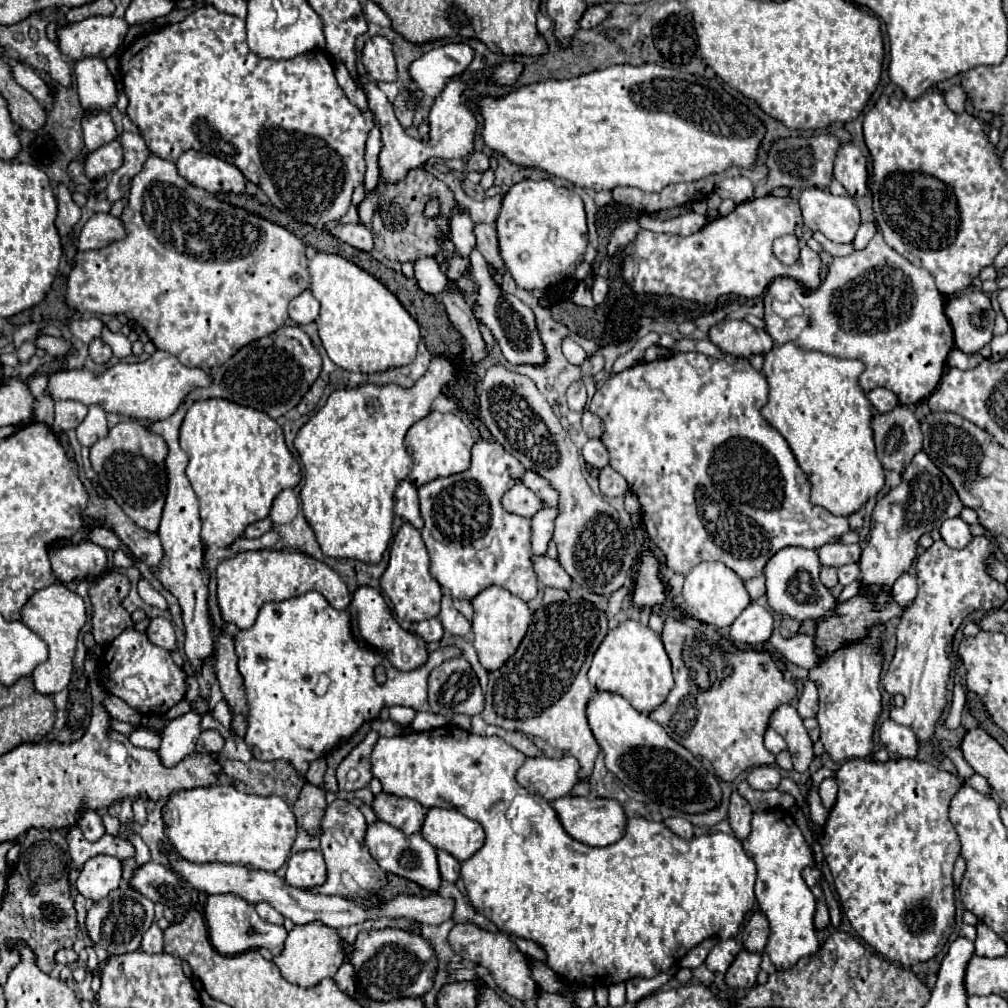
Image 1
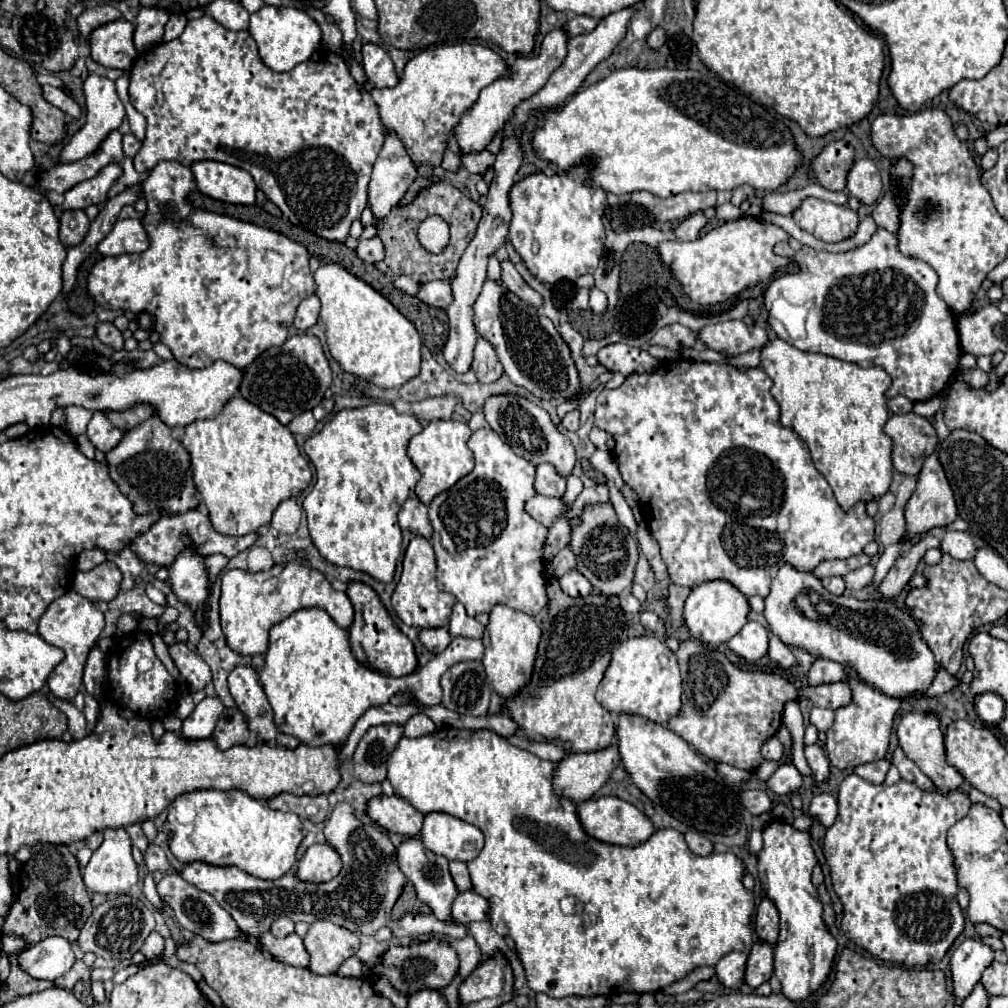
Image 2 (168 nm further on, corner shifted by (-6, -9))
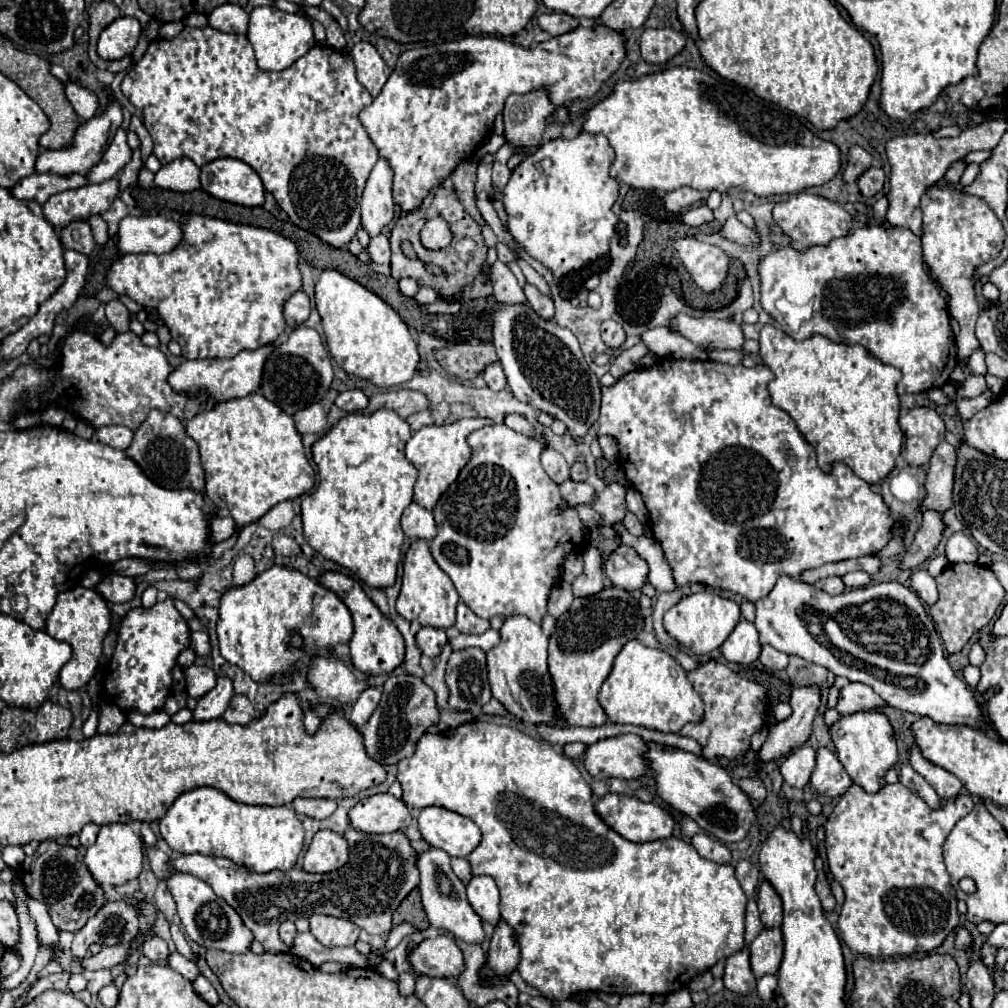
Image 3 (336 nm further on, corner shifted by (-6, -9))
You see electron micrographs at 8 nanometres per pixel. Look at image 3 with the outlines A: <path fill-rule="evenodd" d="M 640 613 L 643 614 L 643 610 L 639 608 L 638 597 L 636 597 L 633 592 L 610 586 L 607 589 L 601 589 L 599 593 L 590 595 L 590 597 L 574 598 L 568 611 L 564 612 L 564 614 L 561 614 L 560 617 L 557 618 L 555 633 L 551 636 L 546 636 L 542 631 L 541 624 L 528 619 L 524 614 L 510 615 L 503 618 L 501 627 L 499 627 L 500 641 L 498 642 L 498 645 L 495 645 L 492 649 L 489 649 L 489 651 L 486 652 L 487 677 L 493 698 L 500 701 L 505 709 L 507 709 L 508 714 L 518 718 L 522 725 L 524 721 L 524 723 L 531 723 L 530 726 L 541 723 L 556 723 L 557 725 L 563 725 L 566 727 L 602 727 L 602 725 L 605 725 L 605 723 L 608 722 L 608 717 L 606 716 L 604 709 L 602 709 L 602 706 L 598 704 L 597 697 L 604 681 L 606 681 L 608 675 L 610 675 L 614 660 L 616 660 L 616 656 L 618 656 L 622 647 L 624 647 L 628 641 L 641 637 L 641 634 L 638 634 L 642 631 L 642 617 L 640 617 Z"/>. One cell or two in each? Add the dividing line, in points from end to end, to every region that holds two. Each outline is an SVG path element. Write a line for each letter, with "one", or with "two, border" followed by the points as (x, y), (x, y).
A: two, border (549, 636), (546, 663), (553, 691), (556, 722)

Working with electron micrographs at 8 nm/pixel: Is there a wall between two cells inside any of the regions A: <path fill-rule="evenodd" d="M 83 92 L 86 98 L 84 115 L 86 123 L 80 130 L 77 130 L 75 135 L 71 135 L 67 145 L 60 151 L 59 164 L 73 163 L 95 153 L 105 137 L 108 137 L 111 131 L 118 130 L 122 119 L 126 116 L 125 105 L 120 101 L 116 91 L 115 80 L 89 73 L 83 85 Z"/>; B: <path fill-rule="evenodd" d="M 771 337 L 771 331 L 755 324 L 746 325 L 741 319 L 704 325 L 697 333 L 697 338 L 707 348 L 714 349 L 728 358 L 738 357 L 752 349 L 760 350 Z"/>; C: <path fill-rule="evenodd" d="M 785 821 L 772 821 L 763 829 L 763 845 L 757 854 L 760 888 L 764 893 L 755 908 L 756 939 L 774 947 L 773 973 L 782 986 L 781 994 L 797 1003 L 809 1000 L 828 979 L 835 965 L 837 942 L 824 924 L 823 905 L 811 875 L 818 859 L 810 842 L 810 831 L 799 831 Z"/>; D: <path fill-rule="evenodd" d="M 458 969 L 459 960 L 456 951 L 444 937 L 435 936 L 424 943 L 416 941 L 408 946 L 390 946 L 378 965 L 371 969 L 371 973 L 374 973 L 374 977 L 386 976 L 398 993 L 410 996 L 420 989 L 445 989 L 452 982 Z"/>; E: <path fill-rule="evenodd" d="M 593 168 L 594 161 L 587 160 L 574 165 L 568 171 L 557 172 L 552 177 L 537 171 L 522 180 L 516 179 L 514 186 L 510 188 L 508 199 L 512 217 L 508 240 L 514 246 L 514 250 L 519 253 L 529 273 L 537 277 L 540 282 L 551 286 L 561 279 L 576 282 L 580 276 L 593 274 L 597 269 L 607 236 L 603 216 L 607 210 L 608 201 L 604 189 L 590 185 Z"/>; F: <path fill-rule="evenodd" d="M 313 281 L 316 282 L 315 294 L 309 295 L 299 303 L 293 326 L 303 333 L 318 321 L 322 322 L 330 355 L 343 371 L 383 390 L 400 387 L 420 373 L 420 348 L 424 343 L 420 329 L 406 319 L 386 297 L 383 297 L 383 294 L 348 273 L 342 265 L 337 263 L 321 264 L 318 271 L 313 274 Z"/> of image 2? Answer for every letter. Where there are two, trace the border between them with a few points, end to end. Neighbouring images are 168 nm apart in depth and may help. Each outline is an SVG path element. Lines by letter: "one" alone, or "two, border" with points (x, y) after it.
A: one
B: one
C: two, border (764, 896), (766, 895), (773, 902), (779, 916), (778, 935), (774, 945)
D: one
E: one
F: two, border (316, 294), (320, 303), (319, 320)

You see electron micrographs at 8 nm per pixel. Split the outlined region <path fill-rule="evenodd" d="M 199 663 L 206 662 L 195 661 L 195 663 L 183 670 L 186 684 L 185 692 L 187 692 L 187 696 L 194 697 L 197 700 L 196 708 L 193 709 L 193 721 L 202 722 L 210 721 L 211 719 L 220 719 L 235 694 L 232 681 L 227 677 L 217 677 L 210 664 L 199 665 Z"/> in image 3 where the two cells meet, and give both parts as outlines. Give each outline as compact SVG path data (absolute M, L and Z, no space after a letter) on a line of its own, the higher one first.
M195 661L183 670L186 684L185 692L187 692L187 696L194 697L196 700L211 691L217 683L216 673L210 664L199 665L199 663L206 662Z
M217 677L216 686L197 699L196 708L193 709L193 721L220 719L234 694L232 681L227 677Z

